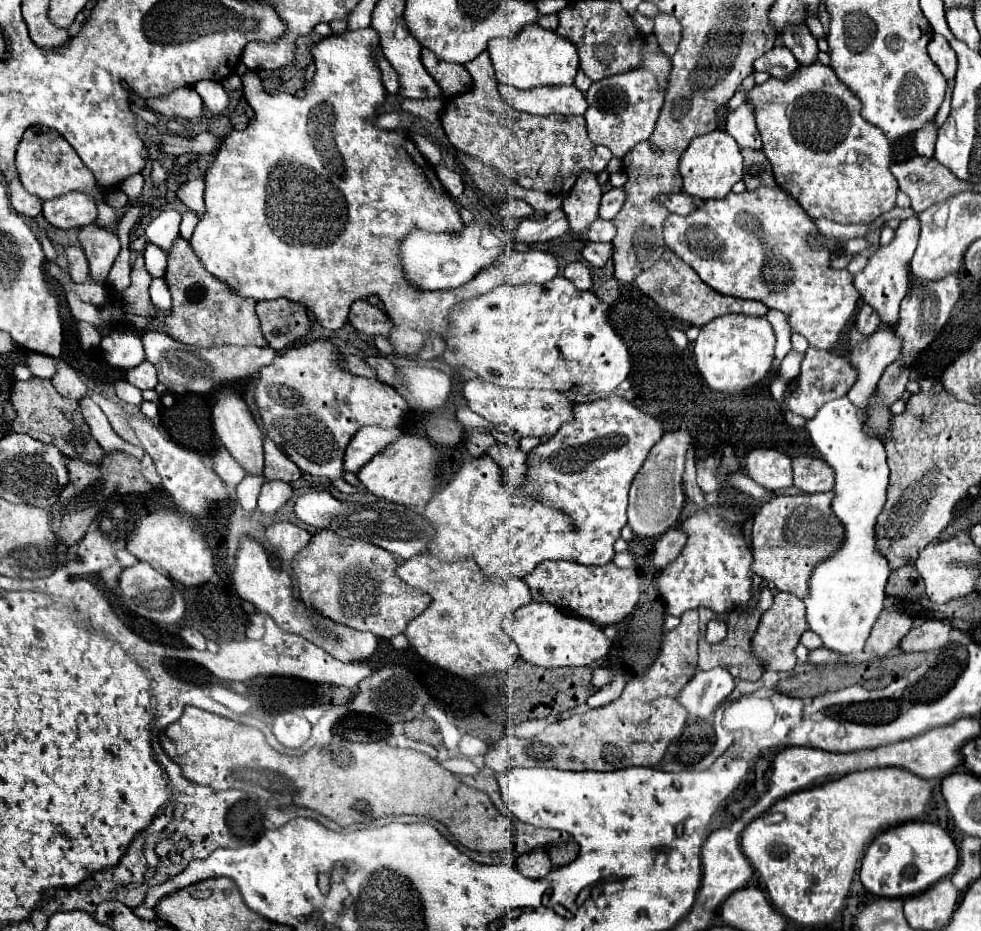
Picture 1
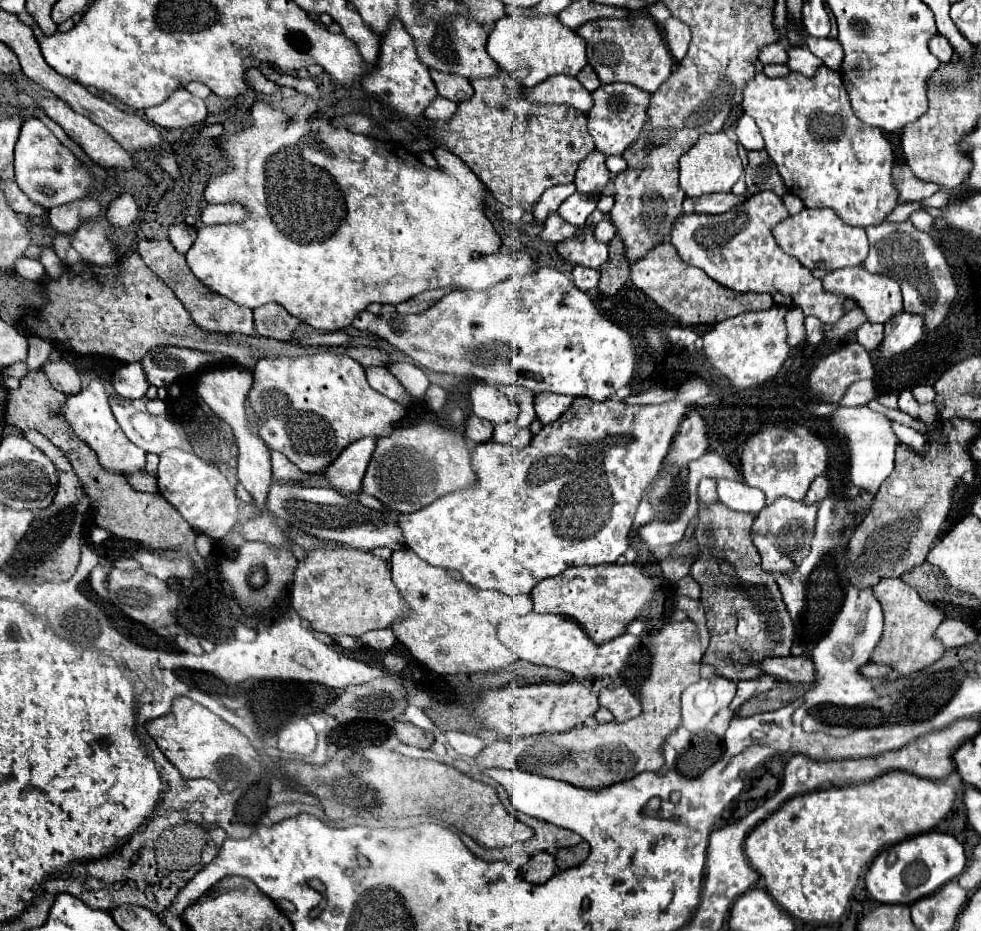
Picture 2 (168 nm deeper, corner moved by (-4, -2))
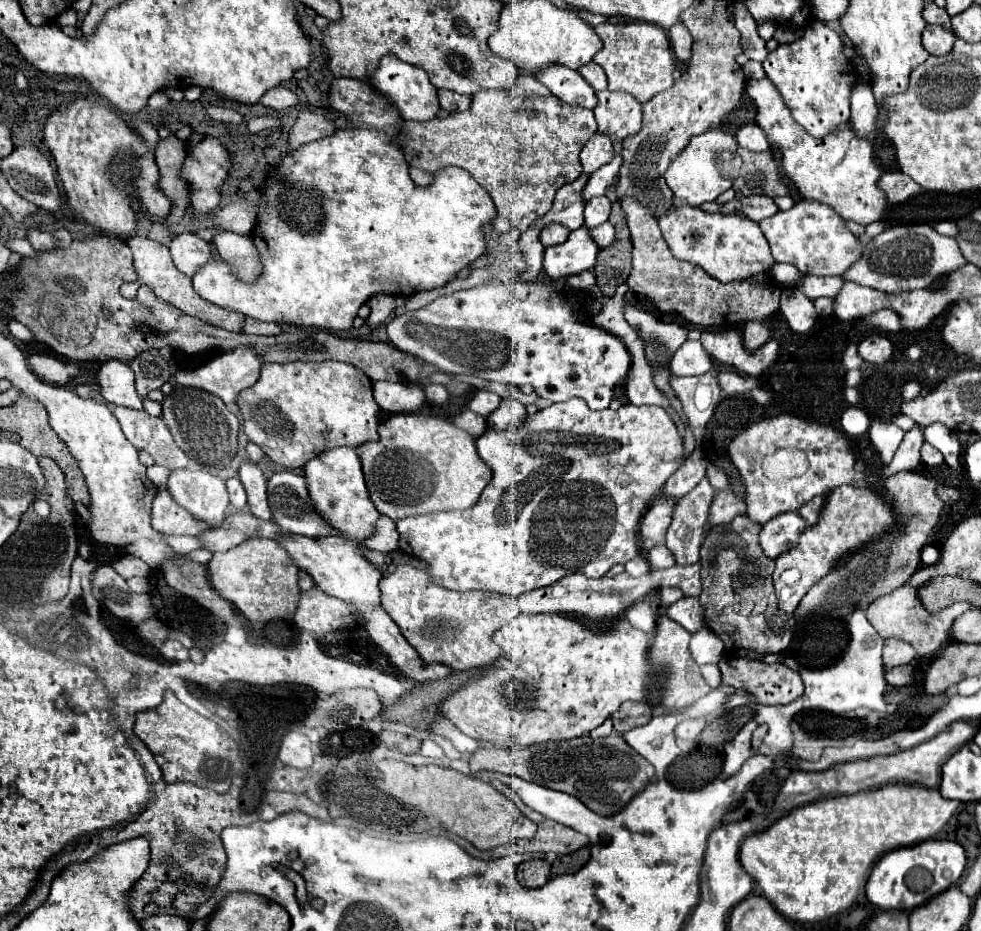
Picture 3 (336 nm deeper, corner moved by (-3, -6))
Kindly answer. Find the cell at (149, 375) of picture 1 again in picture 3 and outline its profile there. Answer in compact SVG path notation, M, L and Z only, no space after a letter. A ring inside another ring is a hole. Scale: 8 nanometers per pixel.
M117 359L103 361L103 365L97 373L97 381L99 381L101 395L105 401L121 405L121 407L137 409L137 411L143 409L141 397L135 391L133 371L127 363L117 361Z

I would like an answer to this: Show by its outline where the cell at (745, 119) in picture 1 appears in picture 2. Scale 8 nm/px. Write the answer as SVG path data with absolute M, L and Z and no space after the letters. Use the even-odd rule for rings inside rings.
M742 115L738 119L738 129L736 129L738 141L742 143L744 149L754 151L754 149L764 149L764 139L760 135L760 129L756 125L756 121L748 115Z

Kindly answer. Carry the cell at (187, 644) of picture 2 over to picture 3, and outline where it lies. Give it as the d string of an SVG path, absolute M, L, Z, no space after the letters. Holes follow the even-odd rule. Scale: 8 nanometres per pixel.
M167 639L161 647L159 647L161 655L169 661L185 661L189 659L189 651L179 643L179 641L173 641L173 639Z

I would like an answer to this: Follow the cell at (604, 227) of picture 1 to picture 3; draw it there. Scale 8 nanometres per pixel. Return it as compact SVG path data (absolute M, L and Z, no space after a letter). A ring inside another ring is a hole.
M609 221L603 223L603 225L599 225L599 227L589 229L589 233L591 233L591 237L593 237L593 241L597 243L599 249L605 249L615 239L615 229L613 229L613 225Z

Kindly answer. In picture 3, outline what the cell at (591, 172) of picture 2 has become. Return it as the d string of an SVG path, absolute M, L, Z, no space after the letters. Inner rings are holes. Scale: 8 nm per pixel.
M595 133L581 151L581 165L587 175L591 175L595 169L609 163L611 159L613 159L613 141L601 133Z

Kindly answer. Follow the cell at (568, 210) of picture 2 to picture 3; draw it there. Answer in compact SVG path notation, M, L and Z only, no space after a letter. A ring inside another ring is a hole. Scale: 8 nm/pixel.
M615 155L611 163L607 163L605 167L599 167L587 181L585 189L583 189L583 199L589 201L595 195L605 195L607 187L613 183L613 177L619 173L619 167L623 163L621 155Z

